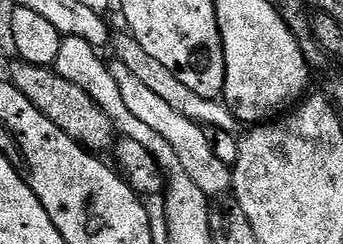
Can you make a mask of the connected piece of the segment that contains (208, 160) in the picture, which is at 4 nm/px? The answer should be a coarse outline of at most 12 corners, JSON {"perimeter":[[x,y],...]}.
{"perimeter":[[108,63],[126,109],[174,149],[210,199],[227,194],[231,168],[199,123],[182,117],[126,65]]}

